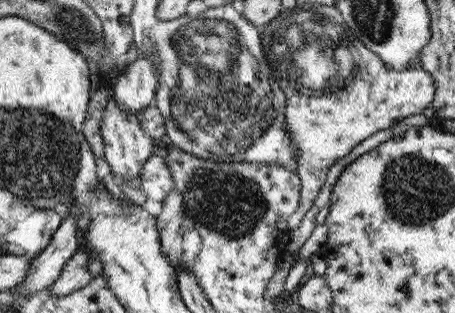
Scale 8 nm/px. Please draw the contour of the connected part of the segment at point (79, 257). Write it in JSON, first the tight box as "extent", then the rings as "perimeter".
{"extent":[50,252,94,296],"perimeter":[[[77,252],[65,265],[59,279],[50,287],[50,292],[55,296],[64,296],[86,286],[94,276],[88,272],[88,264],[93,258],[86,252]]]}

